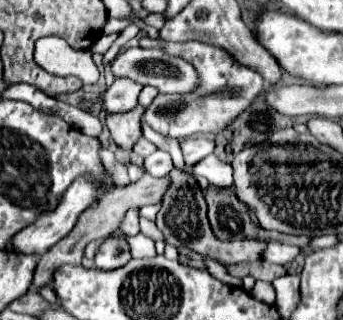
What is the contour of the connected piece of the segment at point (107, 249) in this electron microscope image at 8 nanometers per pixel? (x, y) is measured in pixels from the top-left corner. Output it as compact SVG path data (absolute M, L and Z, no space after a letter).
M107 239L103 241L103 245L99 247L97 255L95 255L95 267L97 269L117 269L121 265L125 265L131 259L129 255L129 247L125 241L121 239Z

